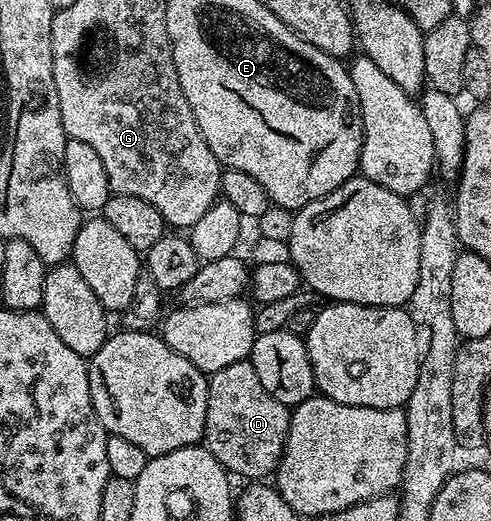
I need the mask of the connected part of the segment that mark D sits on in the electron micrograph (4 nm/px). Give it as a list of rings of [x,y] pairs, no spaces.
[[[247,360],[228,364],[228,368],[220,368],[220,372],[208,378],[208,412],[206,413],[206,433],[204,445],[206,449],[220,460],[220,464],[231,475],[246,478],[245,480],[266,480],[277,471],[278,461],[286,447],[286,437],[290,427],[291,407],[280,404],[276,396],[272,396],[260,384],[260,376],[256,376],[256,368]]]

